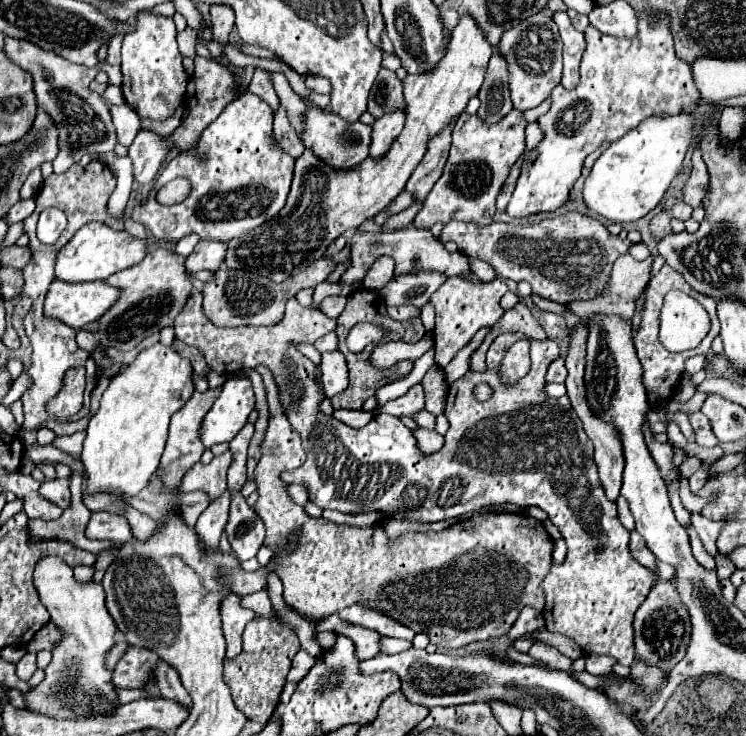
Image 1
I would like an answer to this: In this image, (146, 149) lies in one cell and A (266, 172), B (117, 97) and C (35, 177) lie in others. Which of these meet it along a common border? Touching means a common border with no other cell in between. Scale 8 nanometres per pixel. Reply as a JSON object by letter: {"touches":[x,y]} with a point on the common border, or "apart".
{"A":{"touches":[156,176]},"B":"apart","C":"apart"}

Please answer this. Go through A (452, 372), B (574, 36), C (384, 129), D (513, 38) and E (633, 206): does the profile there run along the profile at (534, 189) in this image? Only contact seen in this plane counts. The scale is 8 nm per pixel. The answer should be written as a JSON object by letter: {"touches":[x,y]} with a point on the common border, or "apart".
{"A":"apart","B":{"touches":[579,67]},"C":"apart","D":{"touches":[553,89]},"E":{"touches":[642,123]}}

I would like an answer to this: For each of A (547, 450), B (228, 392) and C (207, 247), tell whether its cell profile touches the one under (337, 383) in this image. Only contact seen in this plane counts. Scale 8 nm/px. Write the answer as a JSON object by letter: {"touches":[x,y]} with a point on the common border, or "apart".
{"A":{"touches":[319,381]},"B":"apart","C":"apart"}

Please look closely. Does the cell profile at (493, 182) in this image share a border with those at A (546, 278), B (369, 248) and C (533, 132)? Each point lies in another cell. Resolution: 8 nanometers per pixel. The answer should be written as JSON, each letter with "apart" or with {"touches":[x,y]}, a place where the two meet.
{"A":{"touches":[468,223]},"B":{"touches":[419,228]},"C":{"touches":[524,136]}}

